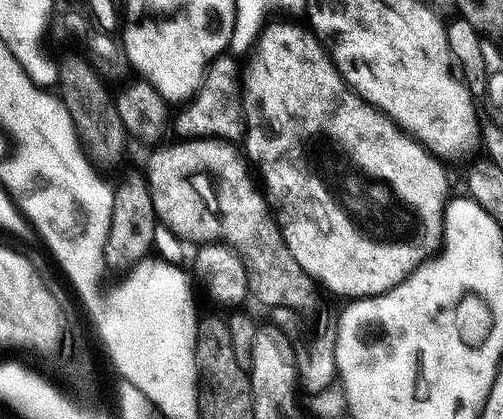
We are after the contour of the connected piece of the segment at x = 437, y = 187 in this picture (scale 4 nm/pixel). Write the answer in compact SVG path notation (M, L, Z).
M288 20L292 22L275 22L271 21L269 25L261 31L258 35L256 45L253 47L252 53L249 55L250 63L244 66L244 77L240 82L240 93L242 95L242 112L244 115L244 123L246 122L246 146L244 145L244 154L247 159L255 167L256 165L262 169L261 181L264 183L264 193L267 202L270 203L273 212L274 219L278 221L278 227L282 230L282 235L284 236L284 244L288 244L288 252L292 252L292 256L296 256L296 264L300 264L300 268L304 268L304 272L308 272L308 276L314 279L315 283L319 287L327 286L334 294L339 294L342 300L353 300L356 298L371 298L377 294L383 294L388 292L392 288L396 288L400 283L405 280L405 278L410 277L410 273L417 269L418 266L422 265L423 262L429 262L431 258L437 255L443 240L443 218L446 215L446 203L450 201L452 197L452 191L450 191L450 178L446 175L446 170L441 161L435 158L425 146L416 138L411 138L405 130L402 129L398 123L391 120L387 114L383 114L382 111L376 109L375 106L370 105L369 102L365 102L358 93L348 85L347 82L342 79L342 74L334 66L334 59L330 57L327 47L323 45L317 34L314 33L313 29L307 28L305 25L297 26L297 21Z

